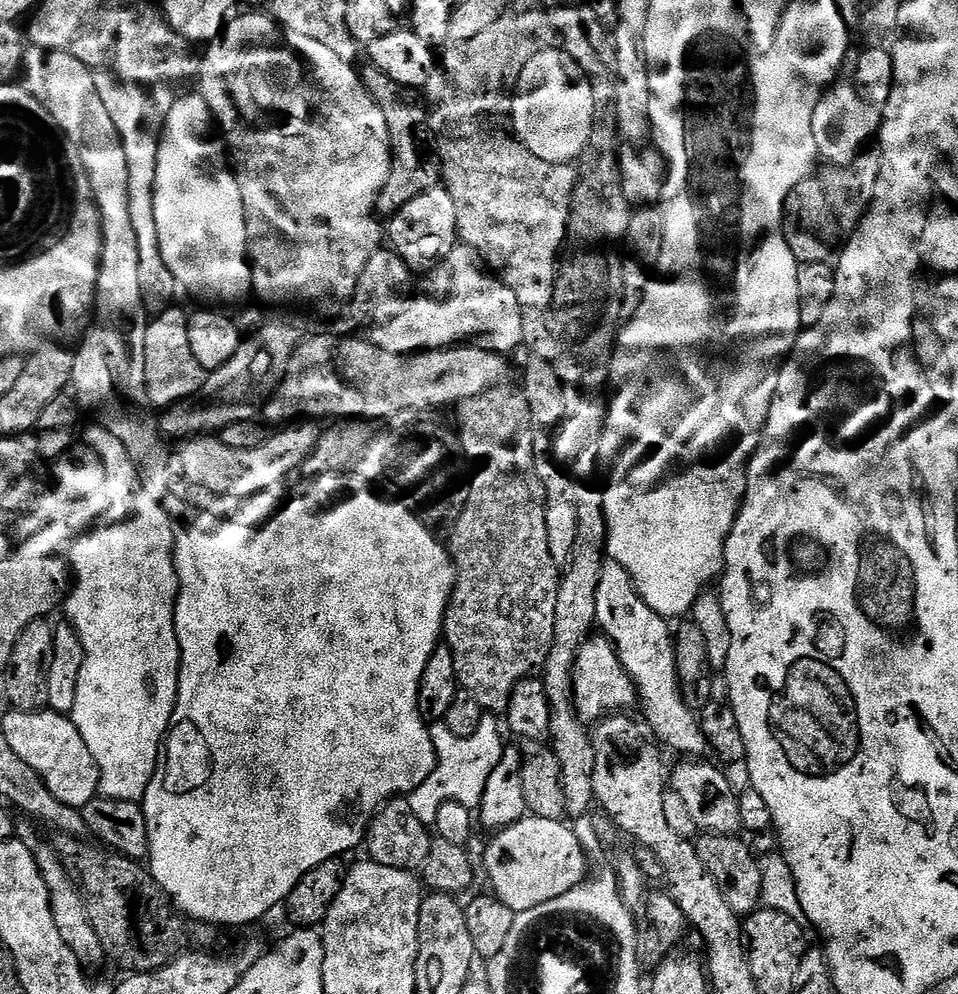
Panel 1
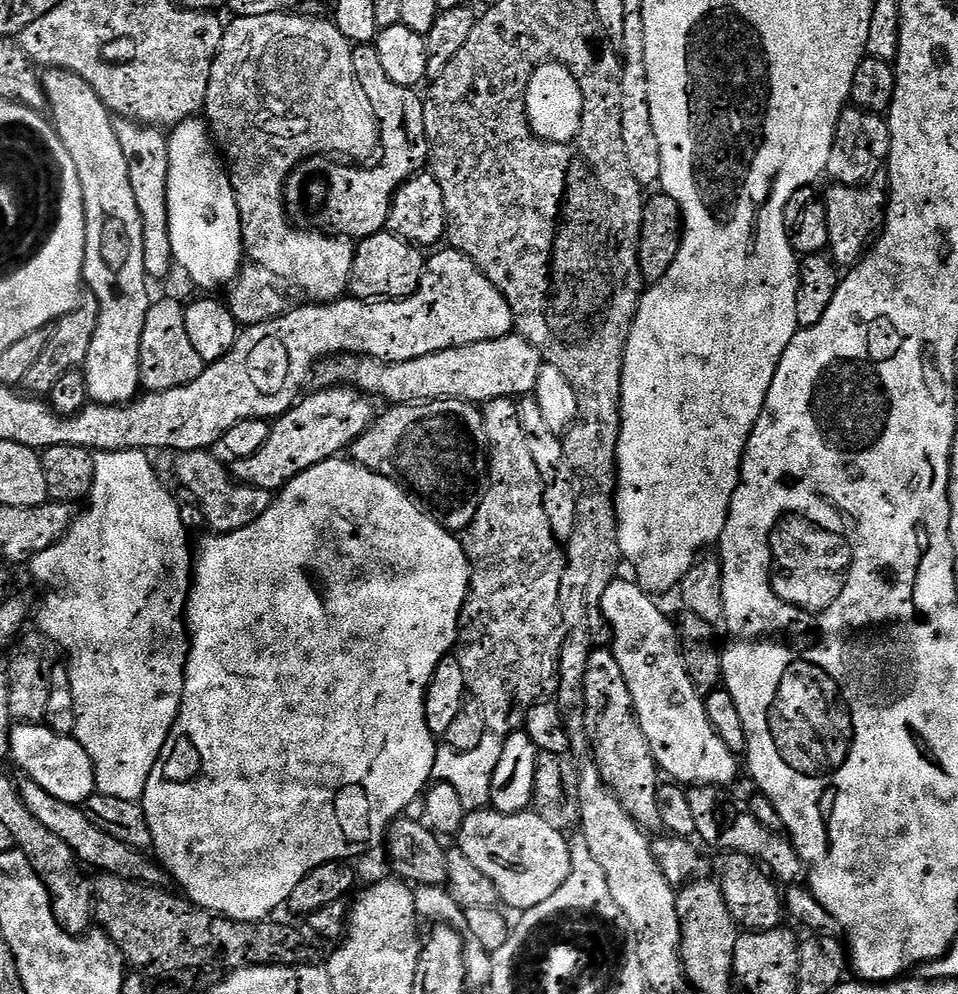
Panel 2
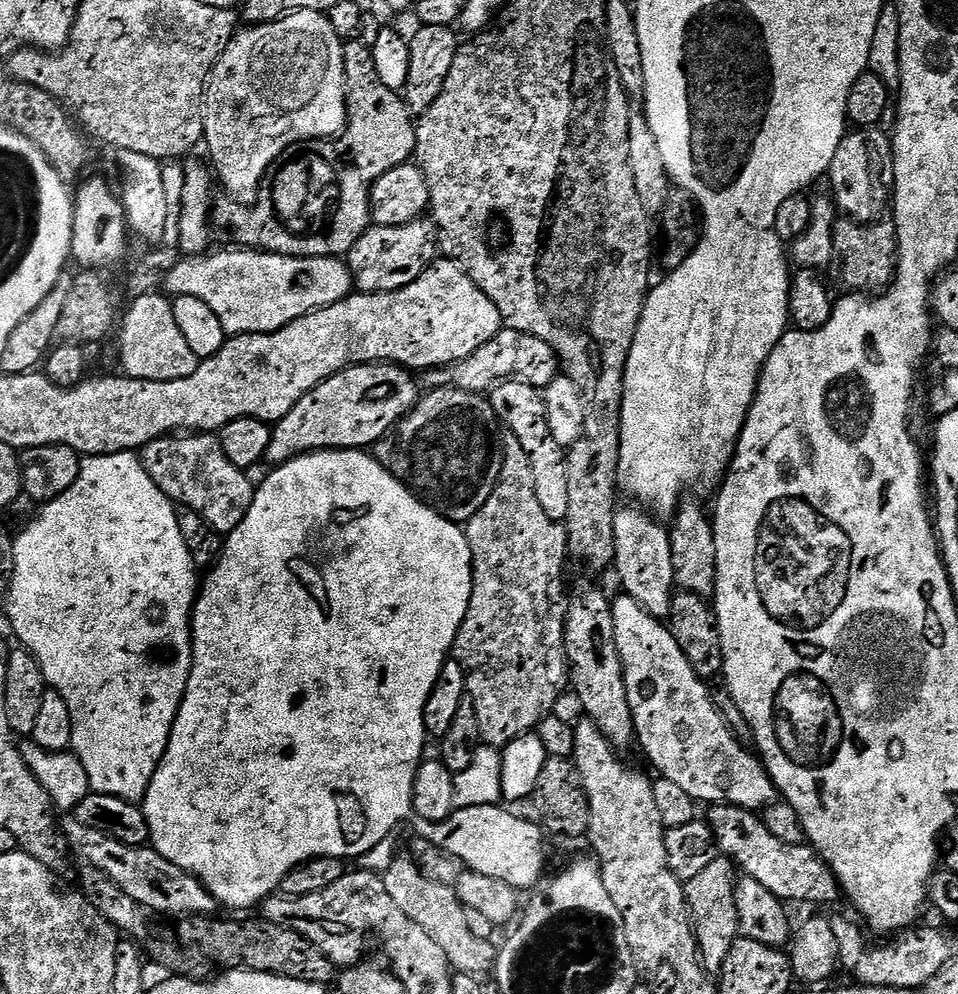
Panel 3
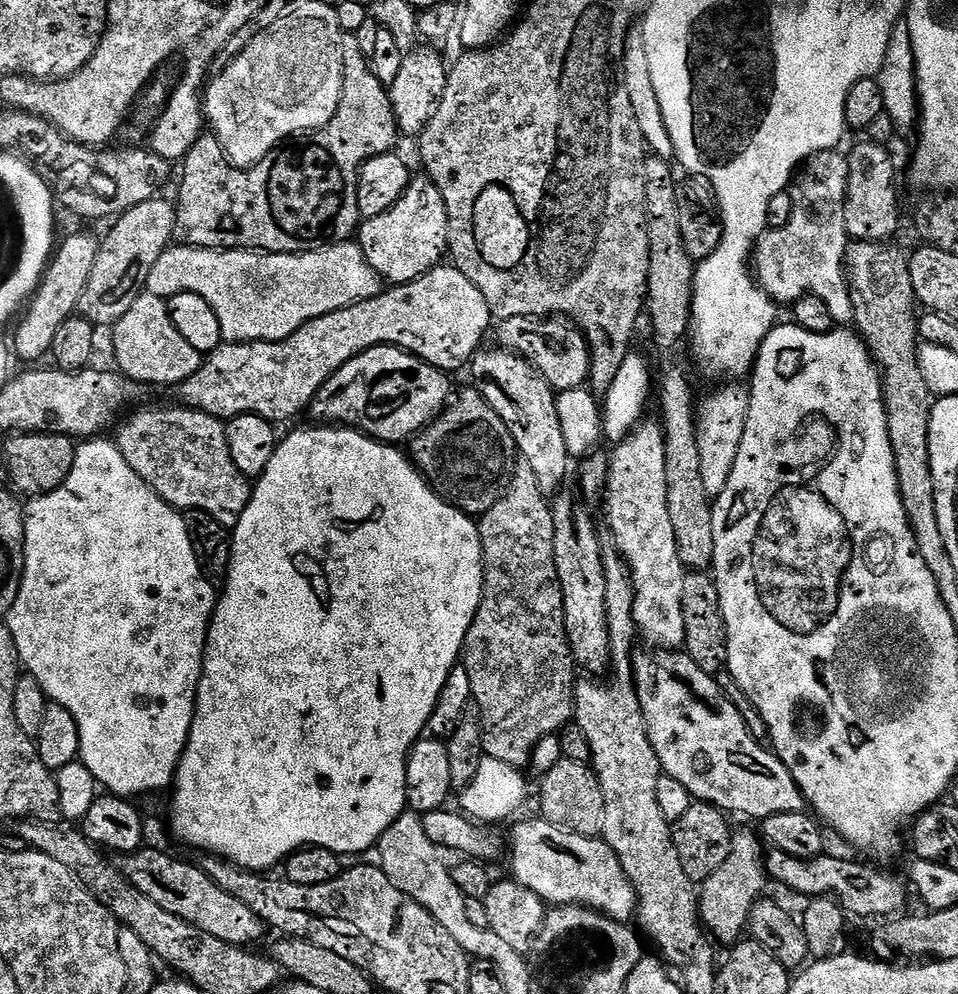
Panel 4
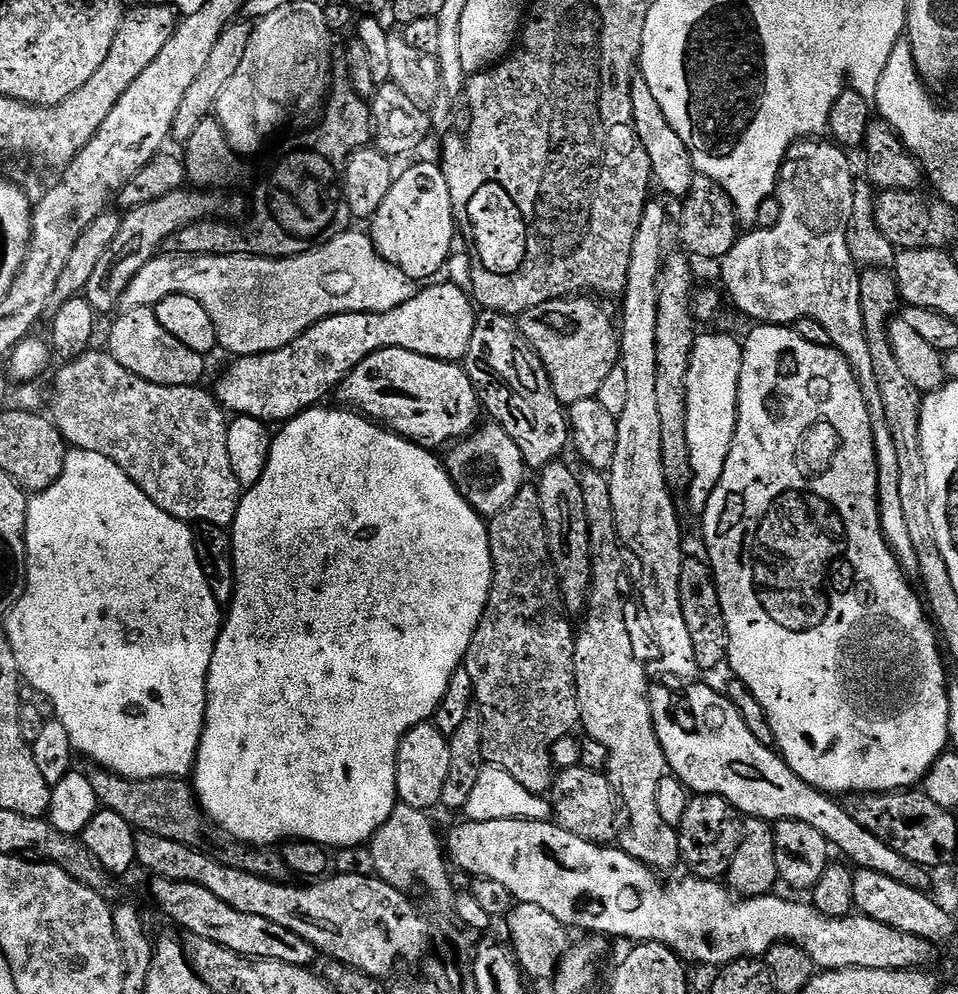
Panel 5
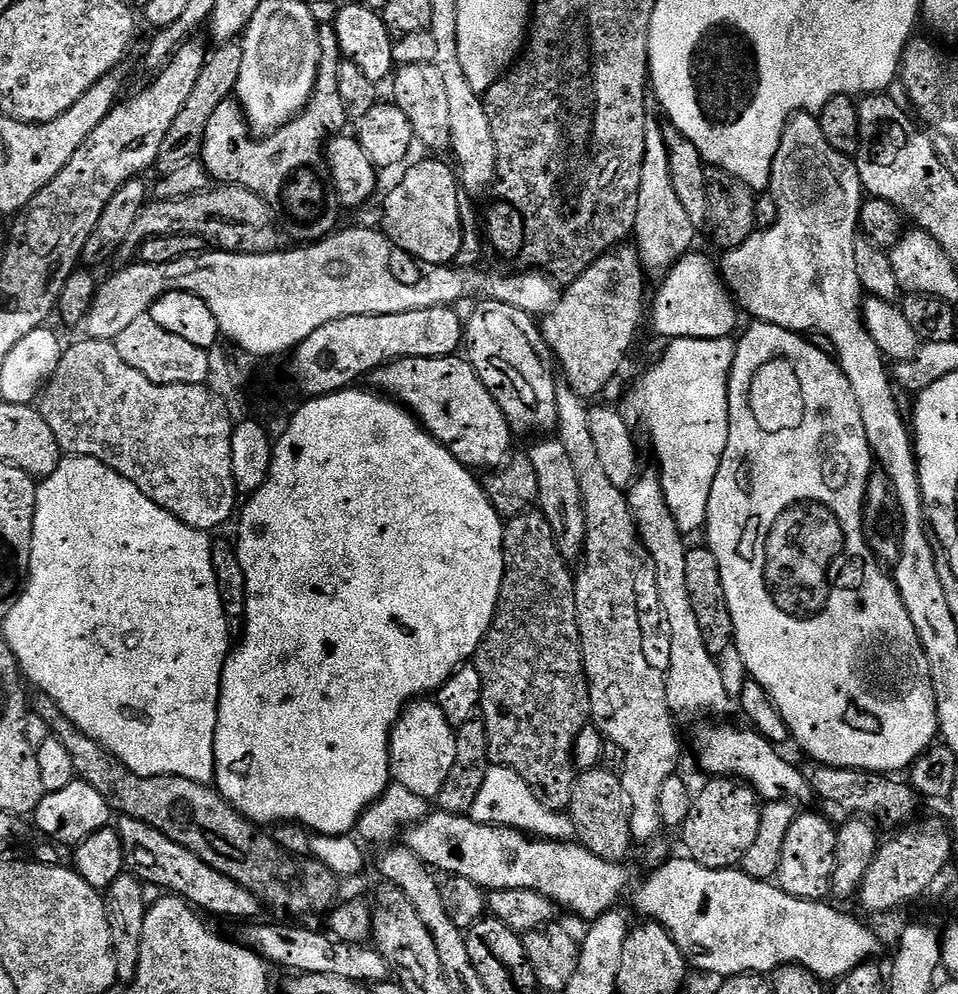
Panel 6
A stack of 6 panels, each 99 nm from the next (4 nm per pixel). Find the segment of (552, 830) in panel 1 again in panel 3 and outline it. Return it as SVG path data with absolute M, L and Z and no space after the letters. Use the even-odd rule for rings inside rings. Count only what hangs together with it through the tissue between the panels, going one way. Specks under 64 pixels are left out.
M489 802L474 807L457 807L446 819L432 823L421 816L409 817L408 826L431 847L445 851L460 861L469 871L484 874L510 885L518 892L534 887L542 878L546 866L545 831Z

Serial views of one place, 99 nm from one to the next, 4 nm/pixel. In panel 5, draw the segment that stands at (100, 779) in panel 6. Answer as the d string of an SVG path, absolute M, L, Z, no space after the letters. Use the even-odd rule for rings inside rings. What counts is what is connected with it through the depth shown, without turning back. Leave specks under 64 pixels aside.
M105 771L103 775L108 784L96 782L93 786L99 807L114 810L114 814L122 814L122 818L126 818L126 822L130 822L130 826L137 833L145 832L154 834L158 838L170 838L170 842L190 846L222 862L222 866L230 866L234 870L242 870L258 878L266 878L273 882L284 882L289 879L290 873L279 851L243 844L241 840L236 840L212 823L200 807L193 785L187 779L163 776L162 778L131 780L110 771Z

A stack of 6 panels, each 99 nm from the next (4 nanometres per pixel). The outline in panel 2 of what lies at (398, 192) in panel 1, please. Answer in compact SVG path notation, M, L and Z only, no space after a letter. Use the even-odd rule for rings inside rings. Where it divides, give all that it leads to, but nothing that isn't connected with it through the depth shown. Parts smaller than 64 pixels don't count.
M372 44L355 45L352 61L354 74L362 94L366 94L366 102L370 104L380 131L380 165L377 168L364 168L368 166L353 166L348 162L331 164L327 155L309 156L288 175L284 183L284 202L293 224L311 225L313 229L325 234L331 233L359 242L387 229L392 197L411 176L417 175L429 163L429 146L421 93L416 88L390 82Z

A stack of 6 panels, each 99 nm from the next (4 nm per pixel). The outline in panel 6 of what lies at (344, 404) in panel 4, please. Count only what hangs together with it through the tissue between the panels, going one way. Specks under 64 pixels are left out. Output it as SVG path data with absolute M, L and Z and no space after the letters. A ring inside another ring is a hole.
M463 355L391 360L370 374L377 393L399 402L465 468L495 470L509 459L514 433L490 391Z

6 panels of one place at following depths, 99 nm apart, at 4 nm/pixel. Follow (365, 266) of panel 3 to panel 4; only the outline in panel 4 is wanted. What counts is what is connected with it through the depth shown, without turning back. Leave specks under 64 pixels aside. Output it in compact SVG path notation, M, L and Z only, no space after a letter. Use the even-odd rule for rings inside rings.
M424 174L413 178L390 210L361 223L358 243L368 265L392 286L408 284L437 267L448 252L448 215L436 183Z

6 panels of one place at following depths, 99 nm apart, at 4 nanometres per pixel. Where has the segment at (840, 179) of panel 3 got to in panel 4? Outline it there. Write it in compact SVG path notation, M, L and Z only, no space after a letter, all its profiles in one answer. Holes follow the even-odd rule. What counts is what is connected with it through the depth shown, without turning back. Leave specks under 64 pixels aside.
M860 144L853 152L847 153L848 158L848 197L844 203L846 230L852 240L865 240L870 244L891 241L892 235L900 228L900 204L896 201L896 184L892 179L896 172L892 169L892 160L888 152L880 144Z

